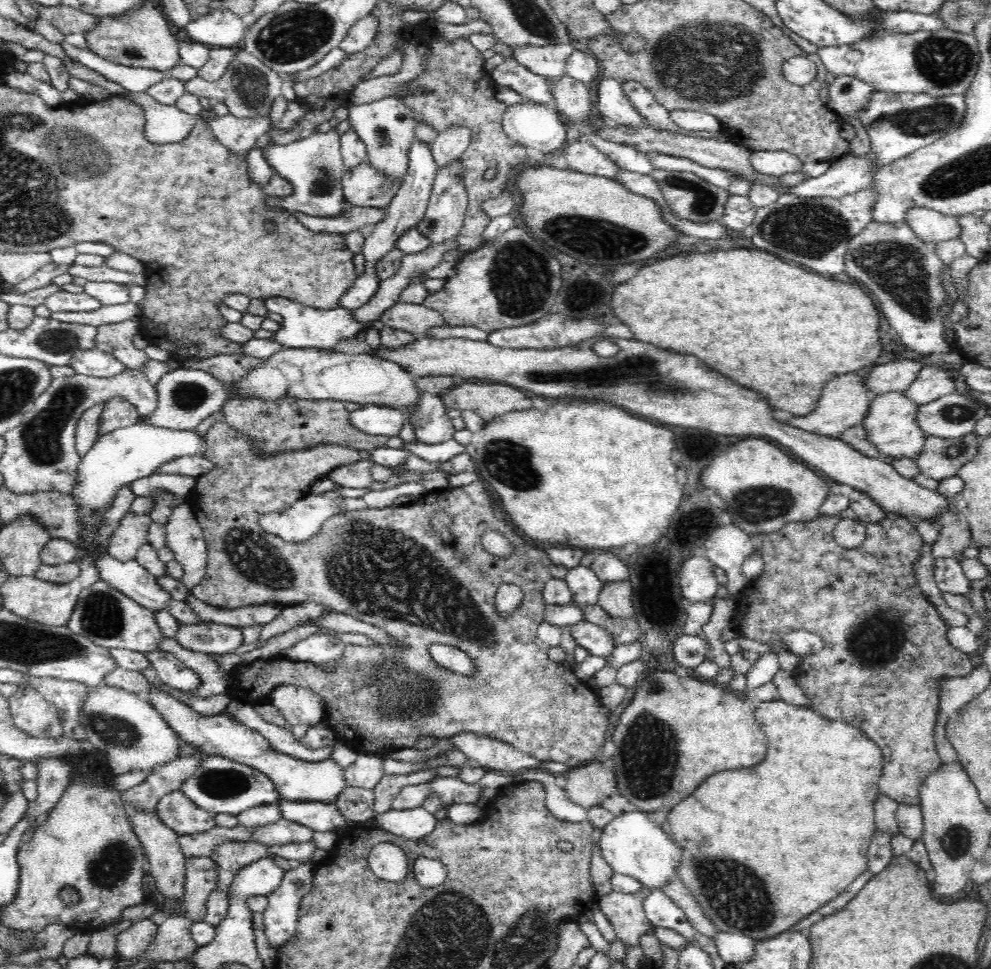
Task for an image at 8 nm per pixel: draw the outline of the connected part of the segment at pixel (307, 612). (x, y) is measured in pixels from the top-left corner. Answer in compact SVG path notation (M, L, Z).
M304 602L297 606L284 607L272 622L262 625L260 636L256 641L264 642L272 636L282 634L295 626L306 625L306 621L319 619L330 612L332 612L332 609L326 609L326 606L314 602Z

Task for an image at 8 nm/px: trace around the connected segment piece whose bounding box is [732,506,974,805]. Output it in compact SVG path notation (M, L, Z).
M850 506L839 512L837 516L820 513L810 522L787 522L778 532L764 534L760 544L760 554L764 560L763 571L736 596L737 612L733 618L732 627L738 632L739 636L754 639L762 644L769 644L776 654L784 651L782 638L795 630L810 631L822 637L822 650L819 650L816 654L801 657L800 664L791 670L804 694L810 698L808 707L824 718L844 720L844 722L848 722L856 728L860 728L862 732L872 732L872 734L864 734L864 736L878 744L883 754L883 773L879 780L879 792L886 794L892 800L896 800L898 805L919 805L919 790L924 779L943 765L935 745L935 726L942 682L944 679L969 675L974 670L974 664L968 653L952 646L947 637L949 626L942 620L934 604L917 586L914 566L916 566L916 560L922 554L923 538L912 521L899 516L899 514L888 513L880 522L865 523L866 536L864 542L858 547L848 549L840 547L832 535L832 530L834 530L837 522L844 520L844 518L857 520L856 513Z

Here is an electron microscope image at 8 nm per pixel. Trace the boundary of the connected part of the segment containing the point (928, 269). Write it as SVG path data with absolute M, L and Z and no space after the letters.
M905 220L898 224L887 222L870 222L860 234L849 240L845 254L845 272L853 281L862 282L880 302L880 308L884 312L890 326L898 333L901 342L906 348L921 355L928 355L935 359L943 354L956 350L955 342L950 344L944 334L945 326L939 308L948 300L948 295L942 286L941 270L944 266L943 260L935 251L935 242L926 244L920 240L916 233L908 226Z

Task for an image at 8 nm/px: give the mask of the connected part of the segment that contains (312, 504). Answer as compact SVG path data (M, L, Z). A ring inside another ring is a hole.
M336 489L318 494L309 493L305 497L298 499L290 508L264 513L258 519L258 524L266 532L275 534L286 542L304 542L318 533L325 520L328 520L330 516L334 516L334 514L340 512L340 509L338 509L340 500L343 500L343 497Z

